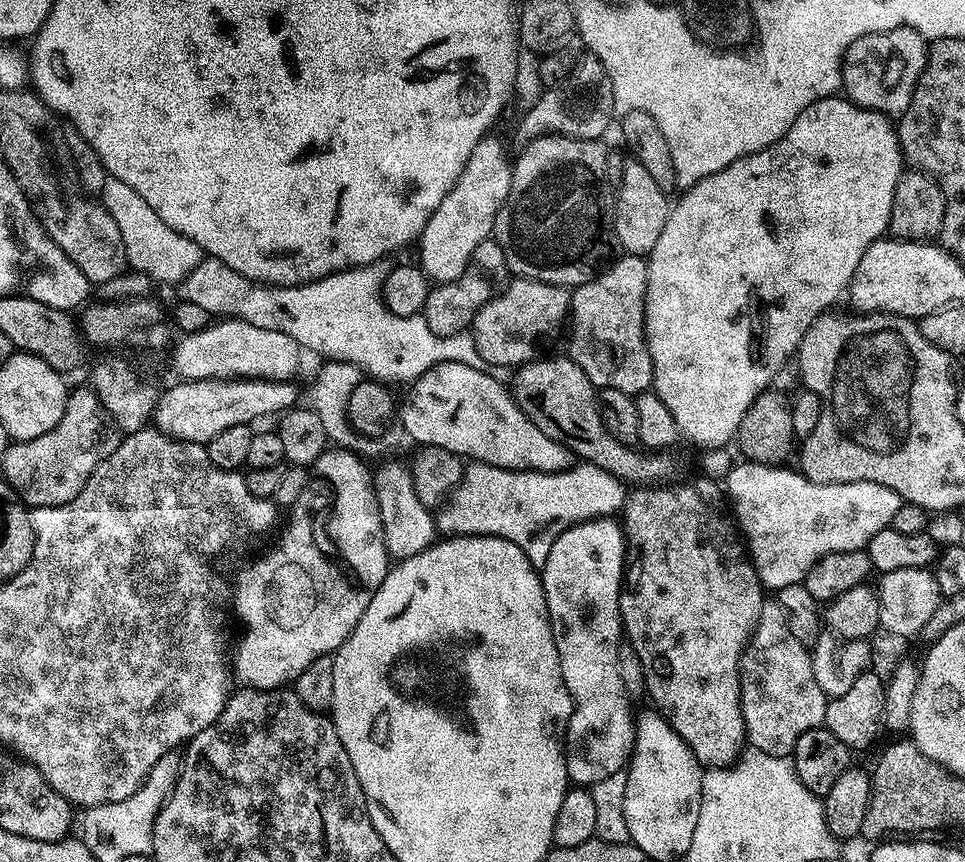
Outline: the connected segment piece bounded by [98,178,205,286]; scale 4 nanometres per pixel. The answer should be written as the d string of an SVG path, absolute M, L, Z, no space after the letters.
M111 178L102 186L98 193L99 203L114 218L114 223L118 225L118 231L122 233L122 246L124 256L128 259L128 268L133 272L140 272L149 280L160 284L179 285L181 280L186 279L194 266L204 260L204 251L198 246L198 242L190 242L186 234L178 234L178 230L170 230L150 206L146 206L146 198L134 194L126 182L118 182Z

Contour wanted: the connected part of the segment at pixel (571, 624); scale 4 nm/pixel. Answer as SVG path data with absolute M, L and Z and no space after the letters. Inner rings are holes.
M601 518L575 524L562 533L554 546L550 546L550 558L546 558L540 572L548 617L552 619L552 632L560 655L562 678L566 690L572 695L572 713L564 733L564 761L569 781L576 786L591 786L602 782L602 778L610 778L610 774L625 771L636 741L634 711L628 705L630 697L618 675L618 646L622 639L620 589L624 583L625 563L623 527L615 519Z

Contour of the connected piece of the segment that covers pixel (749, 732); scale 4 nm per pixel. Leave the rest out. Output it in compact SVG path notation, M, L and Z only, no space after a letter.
M779 602L765 603L740 656L740 709L747 743L771 756L791 757L798 738L824 723L829 697L816 681L813 653L790 634L788 613Z

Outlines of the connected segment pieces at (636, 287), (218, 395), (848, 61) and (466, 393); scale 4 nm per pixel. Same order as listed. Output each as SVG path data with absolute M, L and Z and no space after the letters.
M621 255L610 266L570 292L572 337L567 355L589 376L594 388L622 390L637 397L652 388L650 350L644 341L644 299L648 281L648 261L642 256Z
M184 380L176 382L157 399L155 431L174 440L189 440L207 446L230 426L251 425L263 416L275 417L297 403L295 383L283 380Z
M895 28L889 32L860 36L844 51L843 95L859 108L899 118L910 106L910 98L920 82L927 57L928 44L924 36L913 28Z
M462 362L434 365L407 385L404 405L401 403L398 408L398 424L410 439L417 440L417 445L450 450L468 462L515 472L562 472L573 467L573 453L542 434L519 408L513 393L491 374Z

